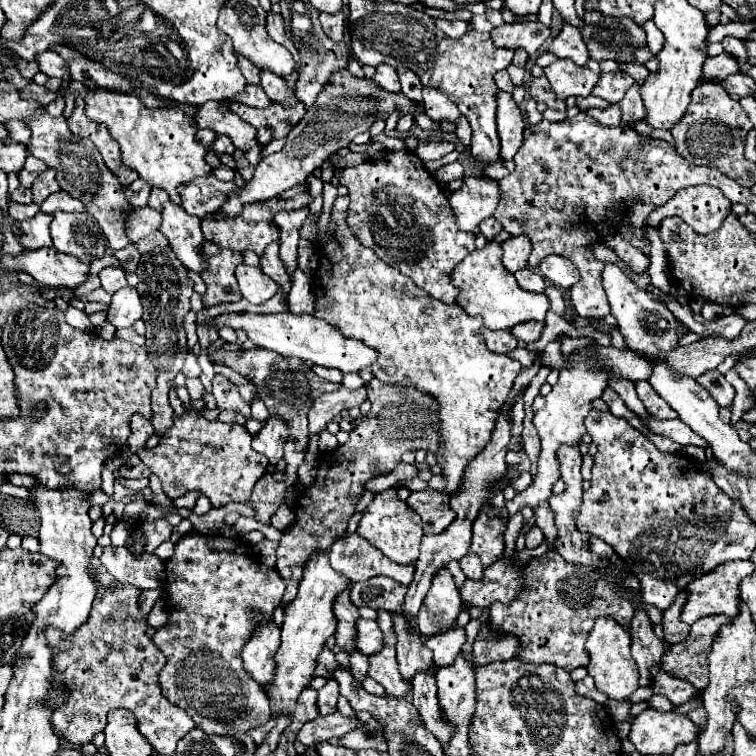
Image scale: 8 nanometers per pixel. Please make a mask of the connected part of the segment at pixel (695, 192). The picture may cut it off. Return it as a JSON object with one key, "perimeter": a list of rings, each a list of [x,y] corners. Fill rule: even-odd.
{"perimeter":[[[685,187],[675,193],[663,207],[657,207],[647,219],[645,227],[657,229],[665,217],[681,217],[697,233],[713,233],[721,229],[725,217],[731,213],[731,201],[717,187]]]}

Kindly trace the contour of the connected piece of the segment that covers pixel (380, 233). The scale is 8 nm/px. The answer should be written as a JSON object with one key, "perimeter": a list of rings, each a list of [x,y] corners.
{"perimeter":[[[379,151],[377,155],[369,157],[365,163],[357,167],[345,167],[335,173],[341,185],[349,189],[349,211],[347,211],[347,225],[353,235],[361,241],[361,245],[375,251],[379,259],[387,265],[397,267],[403,275],[415,281],[417,287],[425,290],[433,299],[443,301],[445,305],[457,303],[459,291],[453,285],[451,273],[453,269],[475,251],[475,235],[457,229],[453,221],[453,211],[445,193],[437,187],[435,177],[425,169],[423,161],[415,155],[415,151]]]}

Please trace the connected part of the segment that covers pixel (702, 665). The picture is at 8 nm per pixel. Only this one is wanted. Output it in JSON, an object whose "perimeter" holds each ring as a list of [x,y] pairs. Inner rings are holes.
{"perimeter":[[[709,615],[703,619],[697,619],[691,625],[689,637],[681,643],[671,645],[669,653],[663,657],[663,671],[667,671],[673,677],[693,681],[699,689],[705,689],[707,685],[707,653],[713,647],[715,637],[719,635],[723,625],[731,625],[733,619],[725,615]]]}

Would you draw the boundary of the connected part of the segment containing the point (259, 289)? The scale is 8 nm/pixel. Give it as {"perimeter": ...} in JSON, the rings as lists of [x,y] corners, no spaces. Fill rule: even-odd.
{"perimeter":[[[239,265],[235,275],[237,275],[237,281],[239,281],[241,295],[255,305],[269,301],[277,293],[277,283],[257,267]]]}

